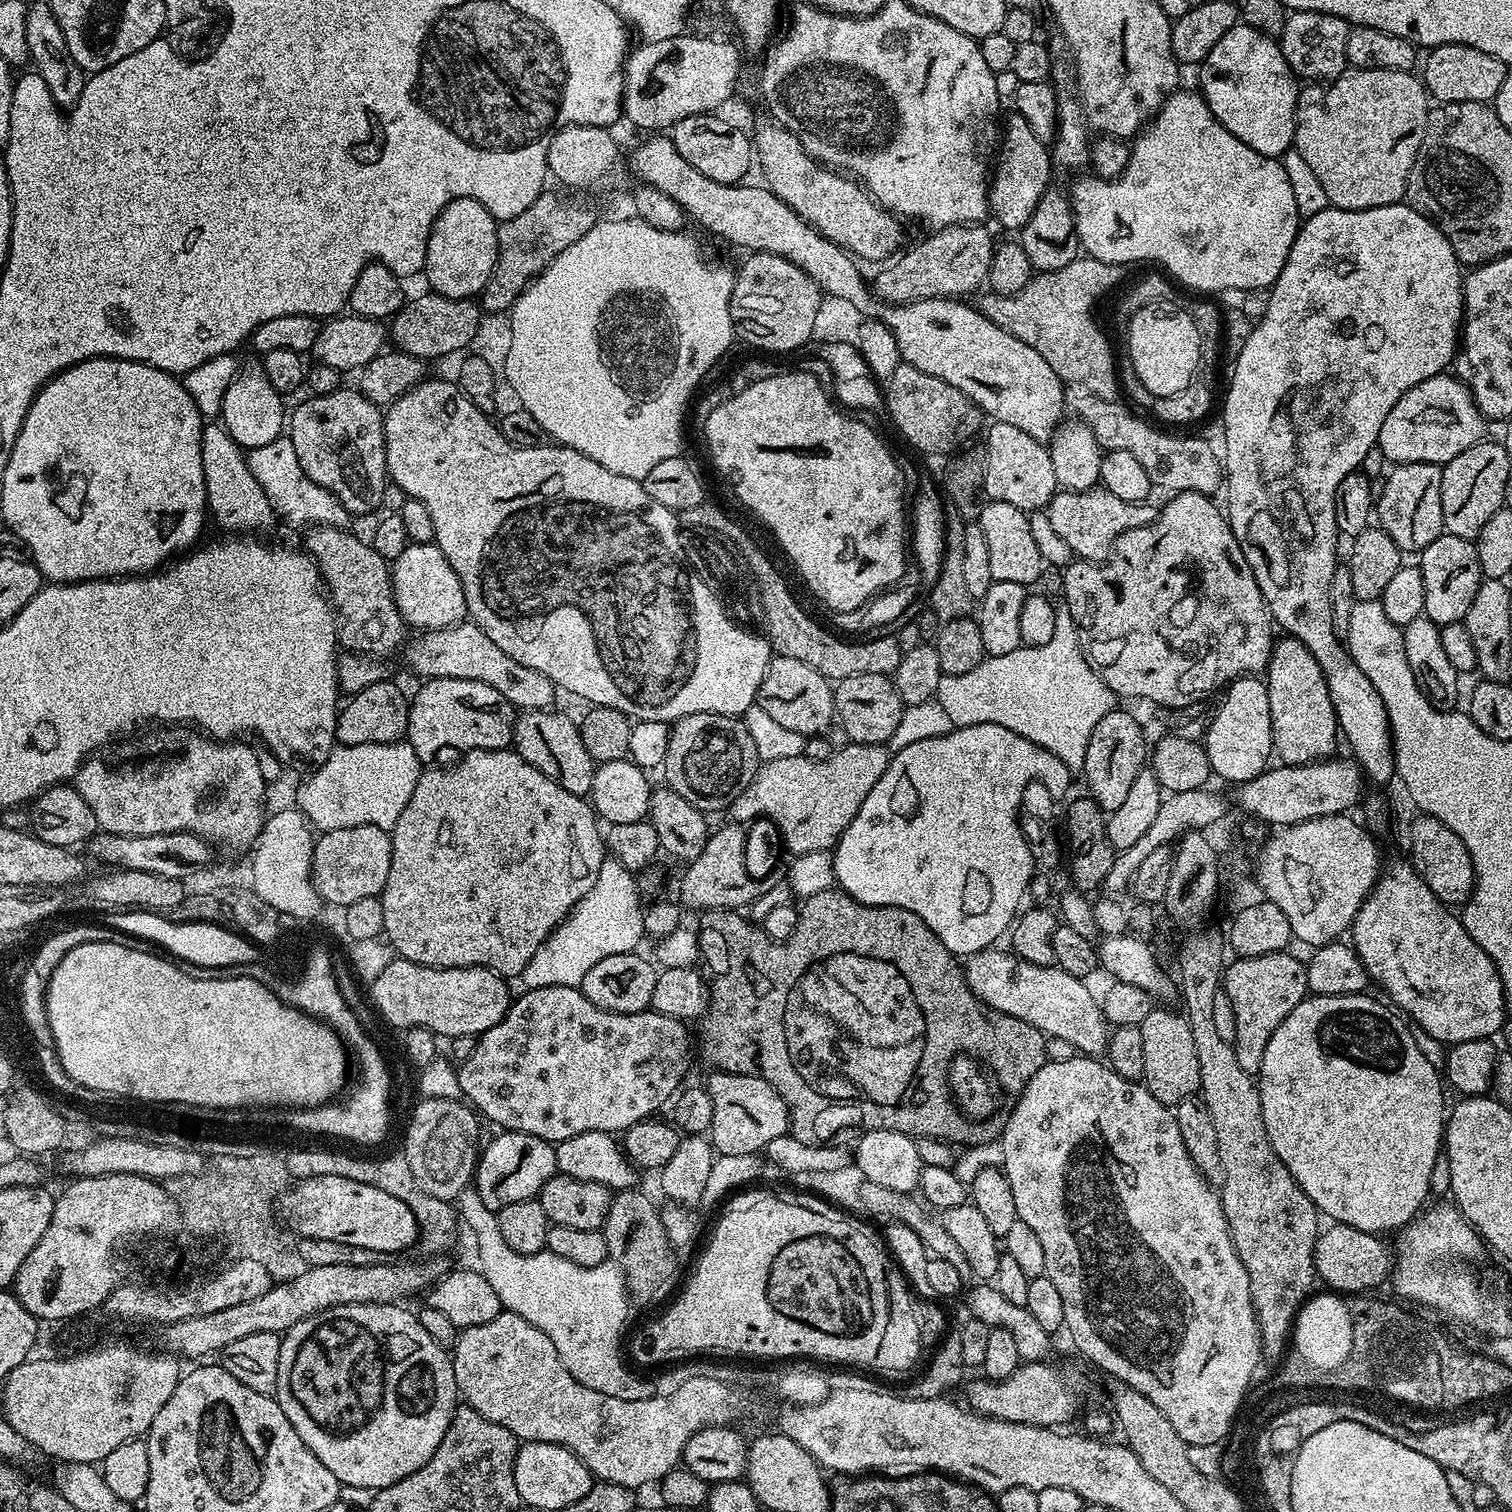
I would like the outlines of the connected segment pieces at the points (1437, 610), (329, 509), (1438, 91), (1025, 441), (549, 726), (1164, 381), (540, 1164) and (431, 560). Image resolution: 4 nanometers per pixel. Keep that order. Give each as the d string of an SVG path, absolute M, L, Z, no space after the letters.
M1442 534L1419 553L1418 567L1422 582L1426 582L1424 615L1439 625L1461 623L1466 610L1470 610L1470 602L1474 602L1474 594L1478 594L1482 579L1475 543L1466 538Z
M281 436L264 447L251 448L246 454L247 465L258 484L266 493L272 511L281 519L286 518L290 523L300 526L322 526L349 529L354 522L350 512L346 510L337 496L322 486L314 483L302 470L298 456L295 453L291 437Z
M1440 44L1431 49L1423 57L1422 83L1431 99L1436 102L1453 104L1454 102L1495 101L1498 90L1502 90L1502 82L1510 74L1509 65L1498 58L1486 54L1482 50L1474 50L1474 46L1465 44Z
M993 423L991 427L984 458L985 497L1010 502L1010 506L1018 506L1027 513L1047 509L1058 491L1051 451L1041 441L1018 430L1018 426Z
M547 708L524 710L517 715L516 725L512 731L511 747L530 766L542 770L546 778L558 782L562 790L570 790L570 794L587 797L592 791L596 761L586 754L586 746L582 746L582 734L577 721L571 720L564 712L556 712Z
M1142 307L1130 317L1127 324L1127 359L1134 366L1134 374L1138 374L1142 386L1156 397L1186 390L1200 361L1200 355L1196 352L1196 328L1192 328L1188 320L1188 311L1181 307L1177 312L1147 312Z
M504 1130L498 1134L481 1149L474 1177L474 1187L483 1204L495 1212L513 1202L537 1197L546 1181L558 1172L555 1147L549 1141L525 1132Z
M435 542L430 544L409 543L398 559L391 561L392 593L394 602L402 614L405 625L412 624L416 630L448 628L459 624L468 616L466 594L462 590L462 582L458 574L454 574L454 566L442 554Z

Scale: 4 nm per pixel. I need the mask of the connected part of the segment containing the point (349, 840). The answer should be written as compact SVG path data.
M376 824L321 833L313 843L312 883L327 905L330 903L345 908L361 898L379 896L384 891L391 861L391 835L387 829Z

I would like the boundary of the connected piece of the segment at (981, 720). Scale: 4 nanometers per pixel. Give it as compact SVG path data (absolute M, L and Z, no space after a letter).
M1063 602L1056 604L1054 638L1050 638L1050 642L1033 648L1021 646L1010 654L1001 656L985 655L984 659L978 662L978 666L974 666L974 670L969 670L966 674L941 675L934 699L942 706L942 710L946 710L953 726L1006 726L1006 730L1014 730L1014 734L1045 748L1051 756L1062 758L1062 762L1066 762L1073 774L1083 769L1086 746L1090 742L1090 734L1094 734L1094 726L1098 726L1098 722L1106 714L1115 711L1118 703L1116 693L1102 682L1100 675L1084 657L1076 624L1072 620L1068 605Z

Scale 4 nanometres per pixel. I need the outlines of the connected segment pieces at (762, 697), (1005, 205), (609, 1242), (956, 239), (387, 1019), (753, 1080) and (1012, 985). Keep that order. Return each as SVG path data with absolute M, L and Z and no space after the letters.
M775 655L769 659L768 669L762 678L762 686L756 695L756 703L770 718L778 722L778 726L786 726L786 730L794 730L805 738L827 733L827 728L834 724L836 707L832 701L833 685L814 666L796 658Z
M1012 114L1002 124L1002 135L998 140L998 151L994 156L994 167L990 172L988 207L991 215L1004 228L1023 228L1036 203L1049 191L1054 173L1054 161L1047 143L1038 138L1026 126L1026 118Z
M620 1190L613 1195L602 1231L611 1263L618 1265L622 1270L631 1299L635 1303L637 1300L640 1304L656 1304L659 1300L667 1301L677 1287L677 1253L668 1241L668 1229L664 1226L661 1209L656 1209L655 1202L640 1191Z
M979 223L951 224L948 228L935 229L921 244L916 244L912 249L901 251L887 266L876 276L876 281L871 281L870 287L881 301L888 304L910 304L913 300L925 300L942 296L945 298L964 298L967 292L975 290L979 284L983 285L988 279L988 271L992 265L994 239L986 229L980 228Z
M395 958L386 970L378 975L377 980L370 984L372 990L370 1000L379 1019L385 1025L393 1024L400 1030L425 1027L440 1038L443 1036L478 1038L483 1032L490 1030L490 1026L498 1026L498 1022L502 1022L502 1018L508 1013L508 1007L512 1005L514 999L513 993L508 993L508 984L509 981L505 977L490 971L489 968L431 968L418 962Z
M737 1072L711 1073L706 1082L707 1094L713 1103L713 1120L710 1129L710 1141L720 1156L751 1156L767 1149L774 1138L789 1131L788 1107L786 1102L766 1082L757 1076L743 1076Z
M999 948L984 949L967 957L964 964L967 985L971 992L981 1000L985 1007L998 1010L1000 1013L1010 1014L1020 1021L1034 1025L1036 1029L1047 1037L1058 1038L1076 1048L1083 1055L1099 1055L1108 1046L1110 1025L1104 1019L1104 1009L1095 1000L1087 984L1081 977L1070 975L1059 968L1059 965L1034 965L1026 960L1020 960L1011 951L1002 952Z

